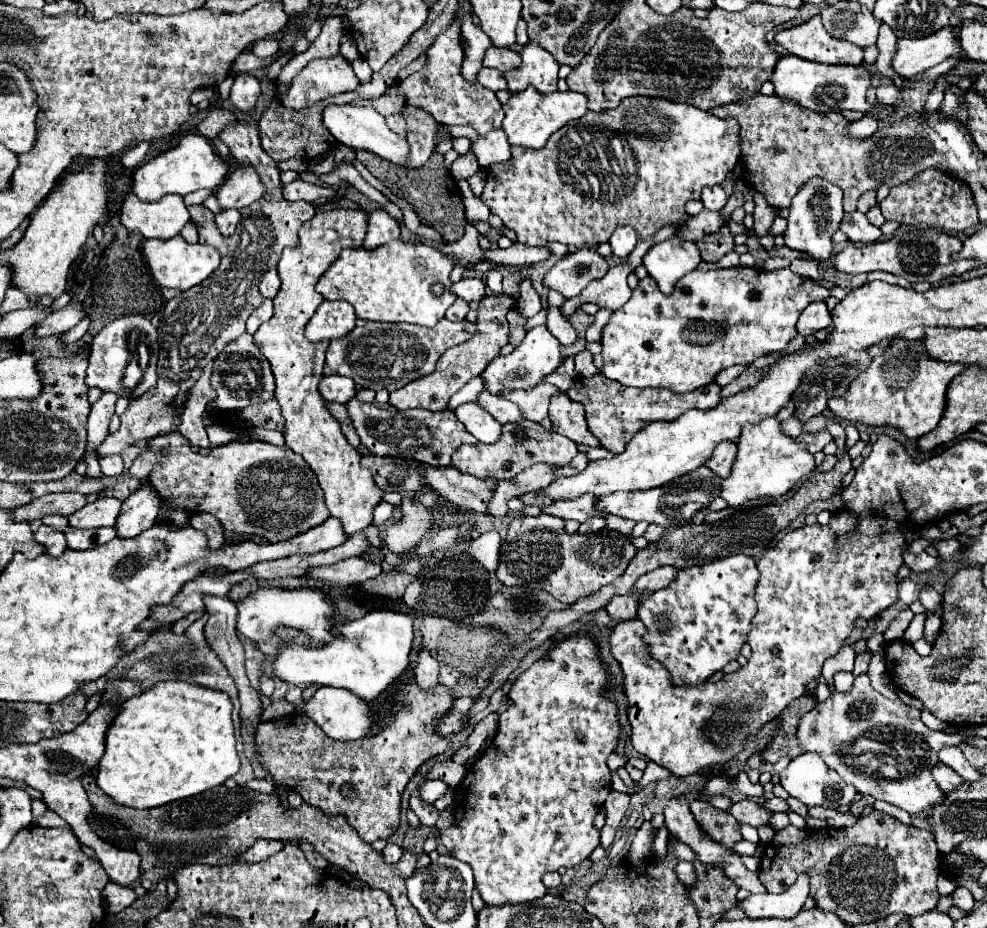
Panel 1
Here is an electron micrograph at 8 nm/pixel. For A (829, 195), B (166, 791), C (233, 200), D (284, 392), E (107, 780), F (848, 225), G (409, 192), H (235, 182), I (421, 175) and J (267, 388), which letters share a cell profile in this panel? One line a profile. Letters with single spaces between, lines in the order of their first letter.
A
B E
C H
D
F
G I
J

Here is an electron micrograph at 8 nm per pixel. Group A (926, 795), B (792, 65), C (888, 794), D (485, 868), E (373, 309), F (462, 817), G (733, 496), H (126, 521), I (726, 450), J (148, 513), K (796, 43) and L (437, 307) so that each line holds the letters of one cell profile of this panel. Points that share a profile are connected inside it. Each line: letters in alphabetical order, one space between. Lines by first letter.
A C
B
D F
E L
G
H J
I
K

